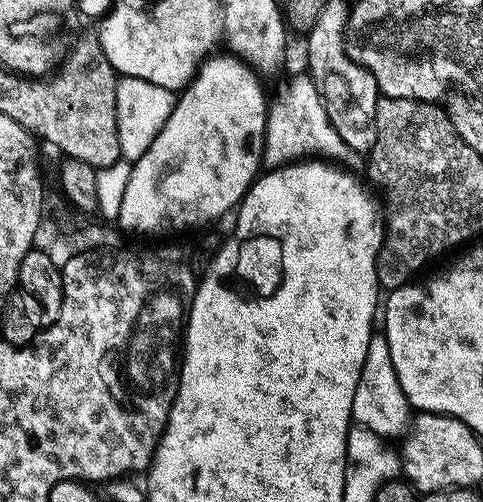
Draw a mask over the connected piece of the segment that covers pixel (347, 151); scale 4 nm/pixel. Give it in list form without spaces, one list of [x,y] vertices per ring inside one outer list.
[[[308,74],[294,77],[284,96],[271,101],[264,131],[263,163],[269,169],[283,168],[286,164],[295,164],[305,158],[323,158],[348,170],[363,169],[366,164],[365,157],[351,149],[331,125],[320,92]]]

